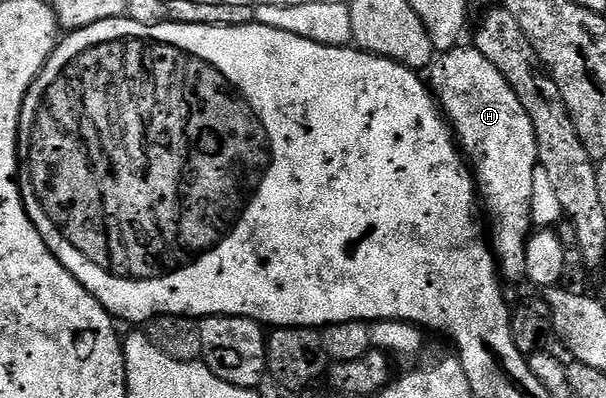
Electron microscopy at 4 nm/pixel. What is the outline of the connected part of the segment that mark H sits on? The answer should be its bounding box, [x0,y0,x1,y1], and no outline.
[429,45,539,280]

